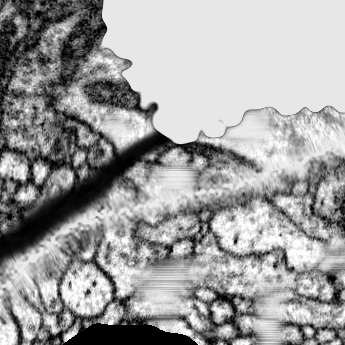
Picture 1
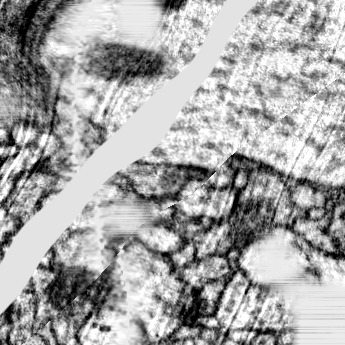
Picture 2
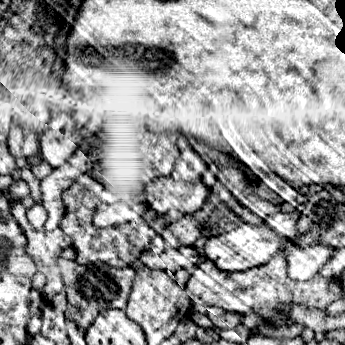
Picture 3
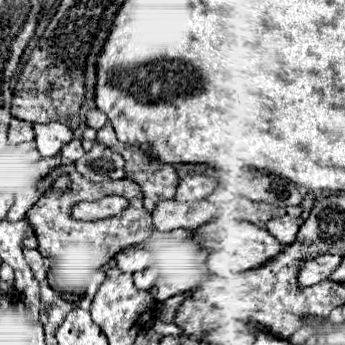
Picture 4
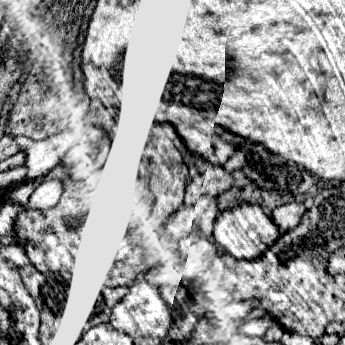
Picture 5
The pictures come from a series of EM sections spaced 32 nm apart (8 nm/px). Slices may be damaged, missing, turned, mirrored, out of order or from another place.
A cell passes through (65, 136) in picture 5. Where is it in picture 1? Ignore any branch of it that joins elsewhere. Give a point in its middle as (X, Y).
(41, 171)

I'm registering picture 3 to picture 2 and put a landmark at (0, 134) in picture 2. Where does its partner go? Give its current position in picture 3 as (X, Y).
(30, 149)

